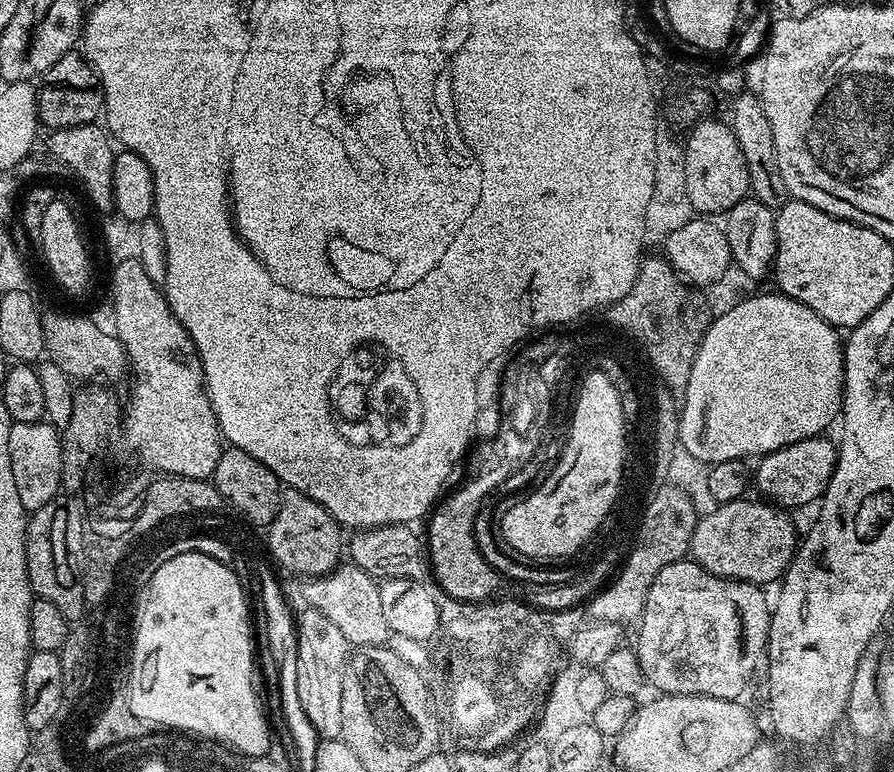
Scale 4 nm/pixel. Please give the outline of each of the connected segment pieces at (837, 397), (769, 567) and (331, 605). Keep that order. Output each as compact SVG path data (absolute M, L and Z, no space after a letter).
M783 294L776 296L752 296L733 308L728 308L720 317L713 319L708 325L706 334L700 343L698 354L694 358L694 366L690 370L690 386L688 388L688 406L684 413L683 435L684 443L690 454L700 458L702 462L717 460L717 462L730 462L731 460L744 460L753 456L759 458L768 455L774 450L782 450L782 446L790 446L794 442L802 442L811 436L827 433L832 419L839 417L844 403L844 349L842 336L837 329L828 324L810 306L798 302L794 298Z
M741 498L729 504L716 504L713 512L705 511L697 522L696 529L692 535L692 546L690 549L691 559L701 564L708 572L715 576L724 576L728 580L745 580L748 584L768 586L768 583L779 581L788 563L792 561L798 547L798 532L792 525L792 520L785 509L771 503L761 502L759 499L748 500Z
M344 562L333 572L324 576L305 579L300 588L300 596L307 607L326 614L342 634L346 634L349 645L362 648L384 646L389 636L386 617L382 614L382 596L377 577L371 576L356 564Z

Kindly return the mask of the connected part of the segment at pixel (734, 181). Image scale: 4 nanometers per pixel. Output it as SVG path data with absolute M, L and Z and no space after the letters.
M704 124L692 136L688 147L688 189L700 214L727 214L749 195L746 158L742 158L738 138L728 135L719 124Z

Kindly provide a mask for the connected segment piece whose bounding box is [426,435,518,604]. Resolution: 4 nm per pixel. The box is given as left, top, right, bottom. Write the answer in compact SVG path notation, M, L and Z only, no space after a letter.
M497 436L488 438L476 452L476 469L469 474L468 481L461 488L453 487L427 517L426 551L430 576L433 581L436 579L435 587L441 593L444 591L449 601L483 604L493 599L492 589L496 588L496 576L482 558L482 550L476 541L476 528L472 525L472 516L475 516L478 503L487 501L488 495L501 487L501 477L512 471L516 461L518 456L506 452L506 444L498 442Z

